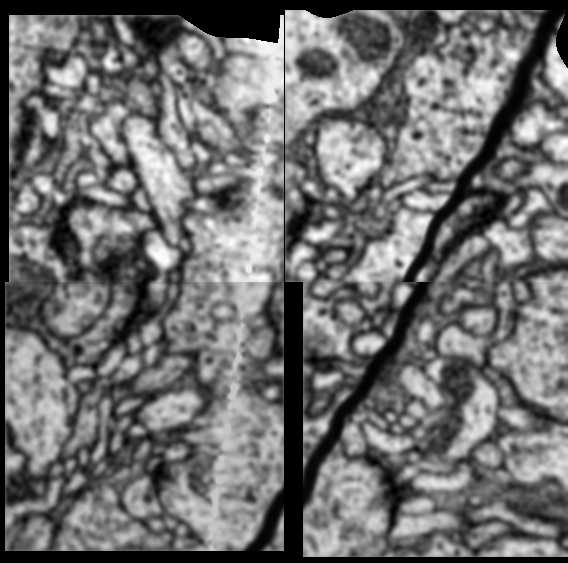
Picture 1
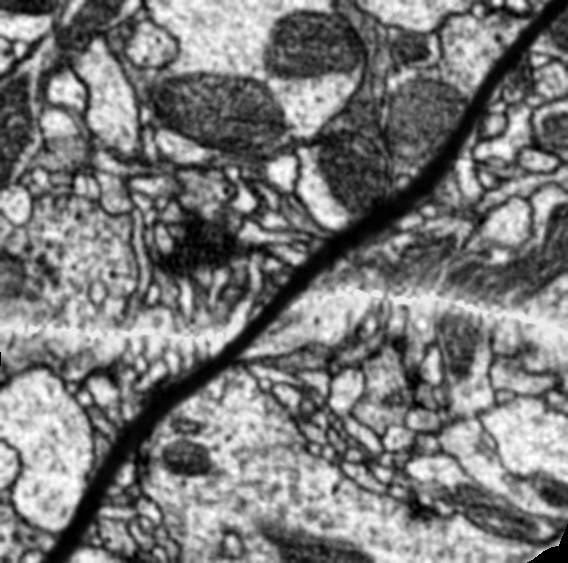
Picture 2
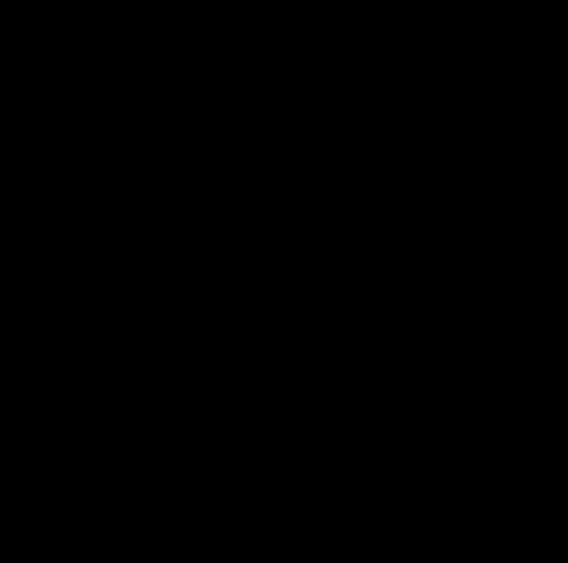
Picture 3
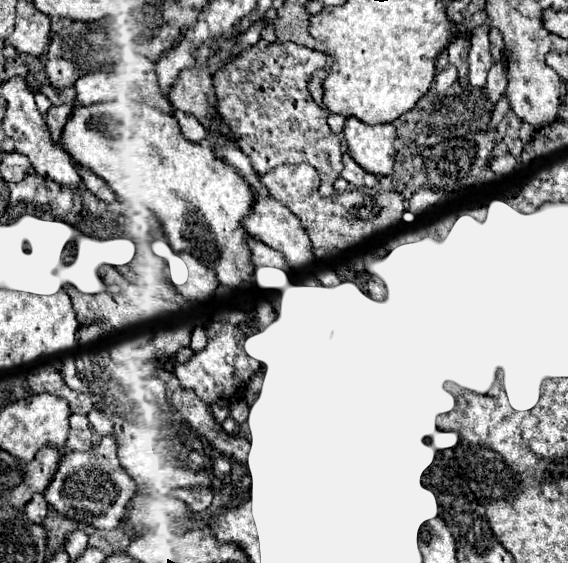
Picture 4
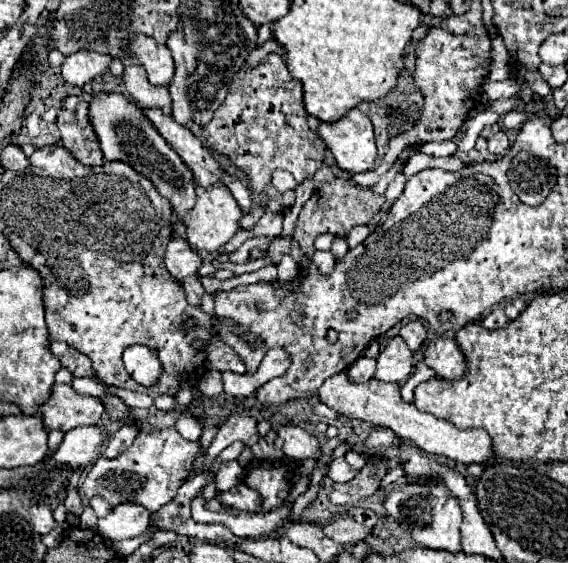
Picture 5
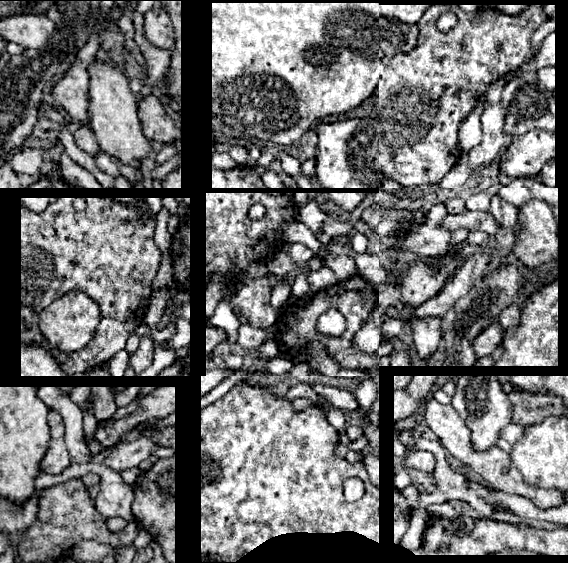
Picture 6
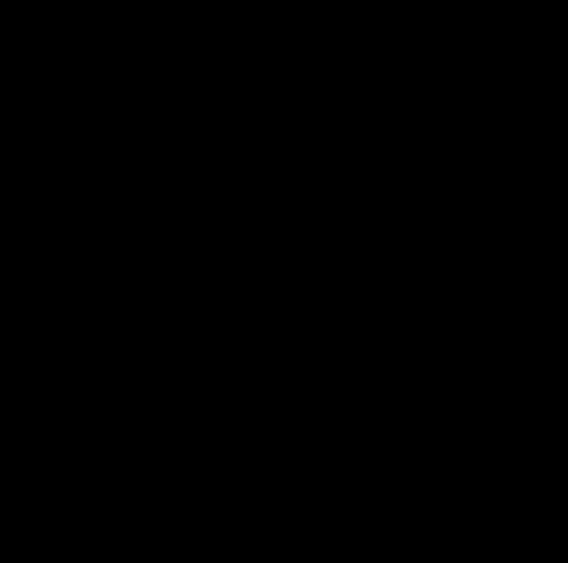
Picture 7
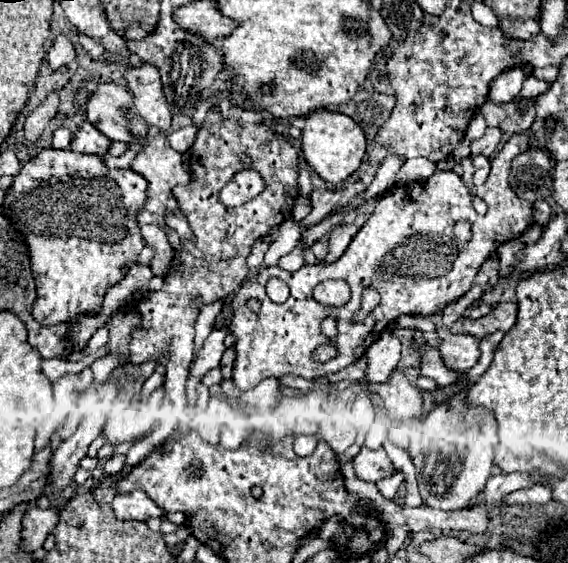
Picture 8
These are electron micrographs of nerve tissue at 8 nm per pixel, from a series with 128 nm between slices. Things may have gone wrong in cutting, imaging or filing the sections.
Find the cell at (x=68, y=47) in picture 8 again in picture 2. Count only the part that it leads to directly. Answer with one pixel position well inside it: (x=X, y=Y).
(x=17, y=26)

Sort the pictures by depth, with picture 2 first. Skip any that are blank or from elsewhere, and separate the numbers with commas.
2, 6, 1, 8, 5, 4

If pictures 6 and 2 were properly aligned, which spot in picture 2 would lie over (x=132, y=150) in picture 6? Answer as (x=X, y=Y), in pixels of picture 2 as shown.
(x=143, y=159)

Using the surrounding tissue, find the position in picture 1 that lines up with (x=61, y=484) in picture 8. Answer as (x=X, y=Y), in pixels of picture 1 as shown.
(x=68, y=489)

